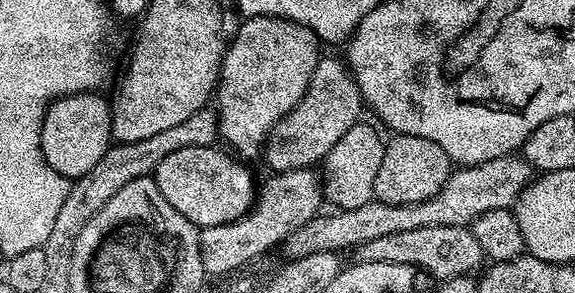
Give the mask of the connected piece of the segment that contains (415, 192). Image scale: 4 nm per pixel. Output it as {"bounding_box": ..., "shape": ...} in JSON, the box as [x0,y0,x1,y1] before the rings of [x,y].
{"bounding_box":[374,134,453,204],"shape":[[[395,134],[392,139],[384,148],[381,168],[377,171],[374,197],[385,204],[409,204],[420,202],[437,193],[453,169],[445,148],[421,136]]]}

